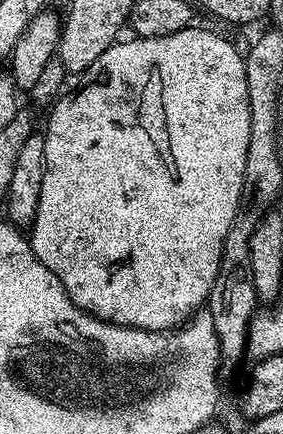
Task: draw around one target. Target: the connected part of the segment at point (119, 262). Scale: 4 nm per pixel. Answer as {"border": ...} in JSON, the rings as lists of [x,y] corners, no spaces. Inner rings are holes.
{"border":[[[198,25],[186,27],[185,30],[177,33],[169,33],[165,37],[130,38],[112,43],[111,47],[105,49],[105,53],[101,53],[101,57],[97,57],[97,61],[93,61],[93,65],[89,65],[89,69],[83,72],[78,80],[78,83],[80,83],[76,91],[71,91],[68,95],[66,93],[60,94],[54,100],[53,106],[55,108],[52,109],[51,116],[47,119],[47,131],[45,130],[43,135],[45,141],[45,181],[41,181],[41,201],[37,205],[35,222],[29,228],[29,238],[33,253],[55,274],[57,281],[61,281],[65,293],[69,293],[72,301],[83,311],[88,311],[91,315],[96,315],[98,319],[104,319],[107,323],[116,323],[118,327],[136,327],[142,331],[169,331],[186,323],[196,311],[206,304],[207,298],[210,297],[215,278],[219,272],[225,233],[229,233],[229,225],[239,208],[239,194],[243,191],[245,157],[249,149],[249,125],[251,124],[249,121],[251,110],[249,109],[249,97],[247,96],[247,65],[241,51],[239,55],[238,49],[229,40],[222,39],[217,32],[206,31],[205,28],[198,27]]]}

